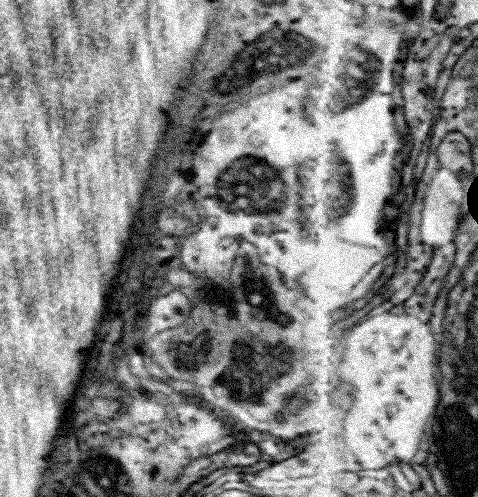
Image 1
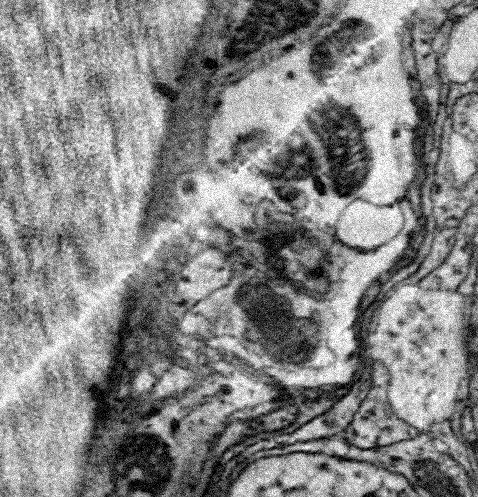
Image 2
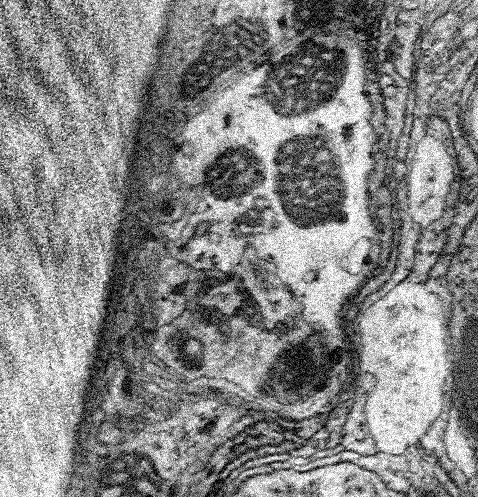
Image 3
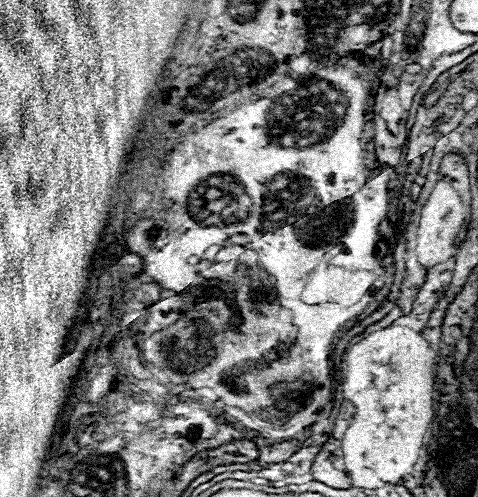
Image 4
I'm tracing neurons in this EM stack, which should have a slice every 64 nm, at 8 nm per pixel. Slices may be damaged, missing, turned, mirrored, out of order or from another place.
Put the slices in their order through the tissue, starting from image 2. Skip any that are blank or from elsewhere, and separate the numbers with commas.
2, 1, 4, 3

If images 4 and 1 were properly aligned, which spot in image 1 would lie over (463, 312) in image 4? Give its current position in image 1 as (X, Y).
(465, 296)

